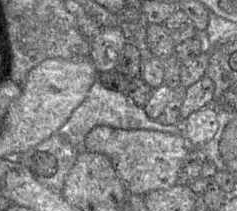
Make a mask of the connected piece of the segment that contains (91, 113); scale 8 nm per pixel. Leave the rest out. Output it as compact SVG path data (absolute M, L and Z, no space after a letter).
M95 81L83 102L71 113L67 121L57 133L65 137L73 146L83 150L86 135L96 126L104 125L118 129L146 129L167 133L183 134L180 121L173 125L163 125L157 120L150 119L143 107L135 105L123 92L106 89L99 81Z

